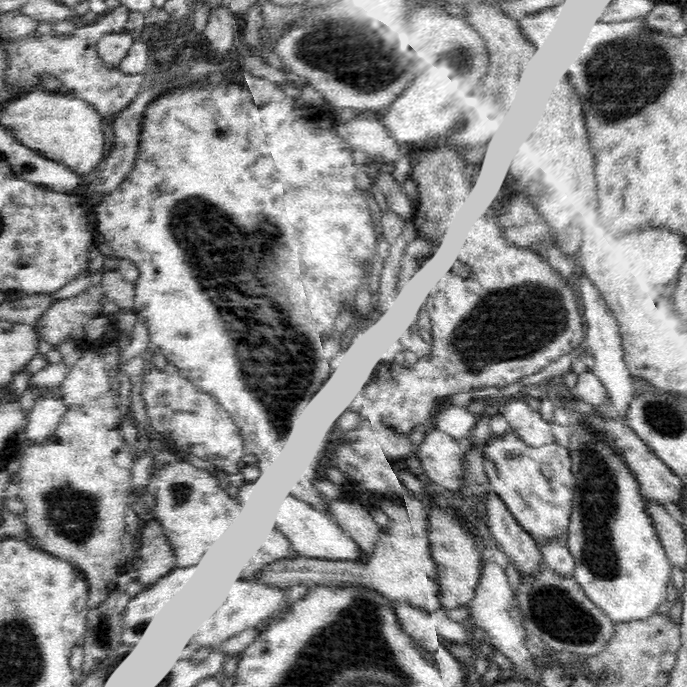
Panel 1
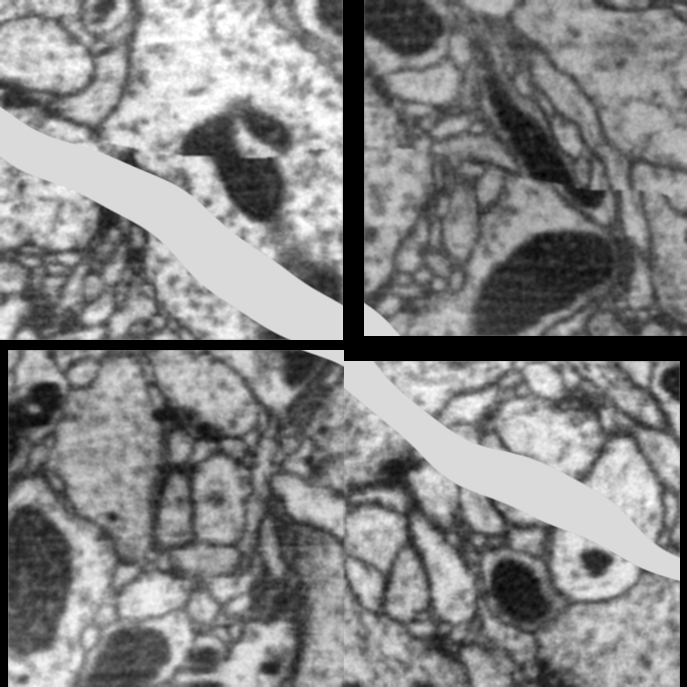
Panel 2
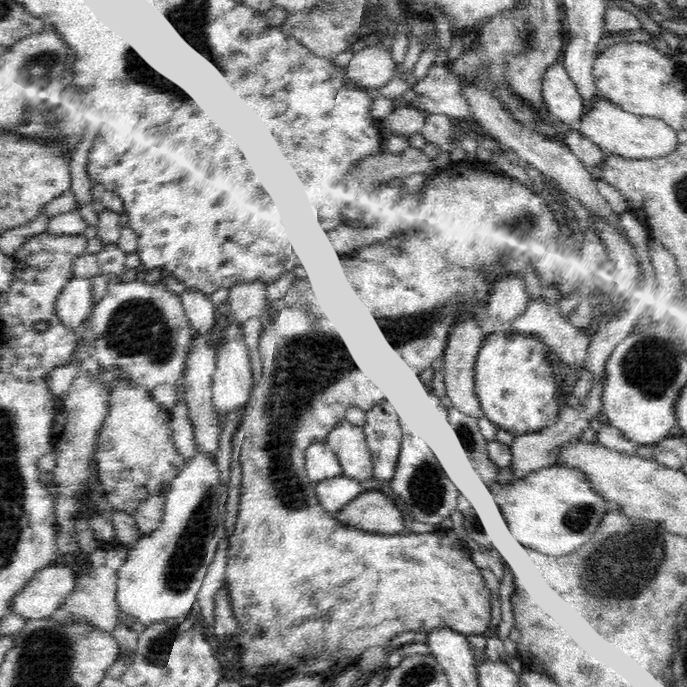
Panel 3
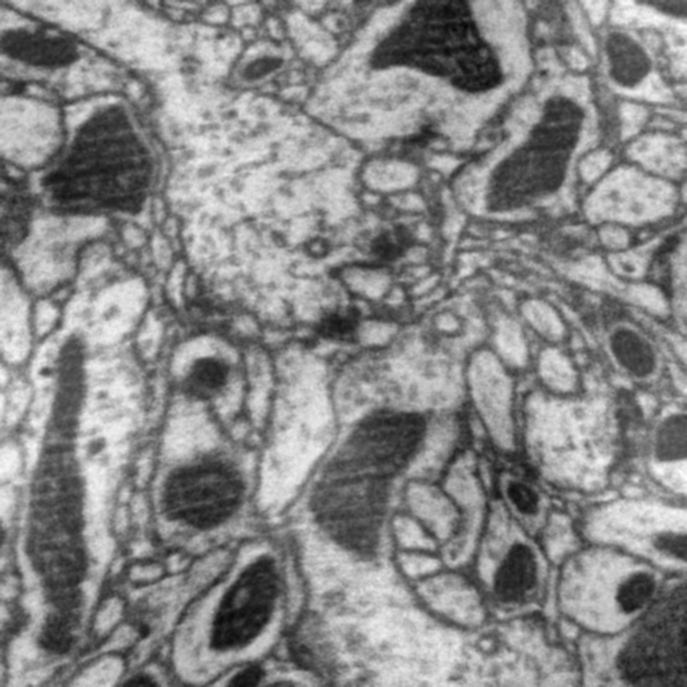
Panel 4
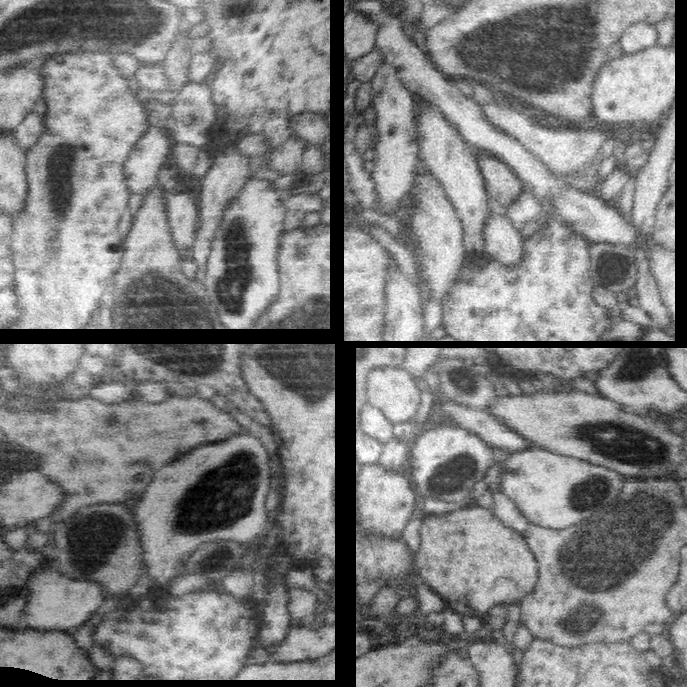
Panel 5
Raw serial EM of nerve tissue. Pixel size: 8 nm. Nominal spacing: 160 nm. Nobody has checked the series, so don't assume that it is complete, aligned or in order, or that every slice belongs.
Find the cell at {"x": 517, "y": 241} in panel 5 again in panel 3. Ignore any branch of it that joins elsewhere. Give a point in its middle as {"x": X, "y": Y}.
{"x": 573, "y": 346}

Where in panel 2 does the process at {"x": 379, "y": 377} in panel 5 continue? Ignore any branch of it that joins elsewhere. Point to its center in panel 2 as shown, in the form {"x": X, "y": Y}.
{"x": 368, "y": 533}

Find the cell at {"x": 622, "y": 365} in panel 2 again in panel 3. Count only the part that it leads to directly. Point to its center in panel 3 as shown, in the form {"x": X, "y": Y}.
{"x": 539, "y": 451}

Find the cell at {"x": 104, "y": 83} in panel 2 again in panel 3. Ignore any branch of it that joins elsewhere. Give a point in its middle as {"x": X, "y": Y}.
{"x": 19, "y": 175}

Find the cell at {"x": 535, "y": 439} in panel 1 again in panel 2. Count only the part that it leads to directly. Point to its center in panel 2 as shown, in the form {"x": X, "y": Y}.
{"x": 545, "y": 380}

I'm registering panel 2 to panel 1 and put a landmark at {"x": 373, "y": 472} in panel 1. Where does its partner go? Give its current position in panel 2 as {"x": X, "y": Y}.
{"x": 356, "y": 444}

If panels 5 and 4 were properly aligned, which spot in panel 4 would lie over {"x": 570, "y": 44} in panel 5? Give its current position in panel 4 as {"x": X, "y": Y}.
{"x": 547, "y": 168}

